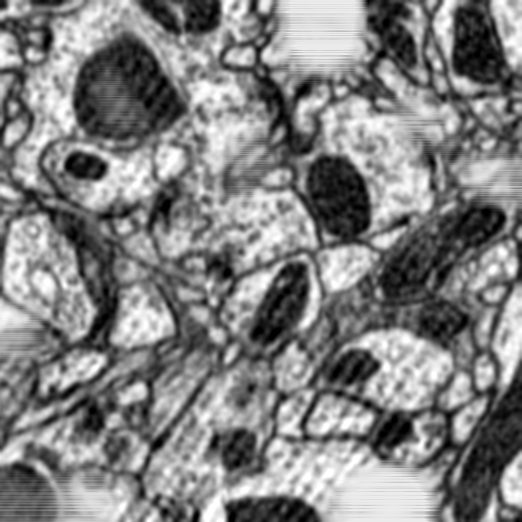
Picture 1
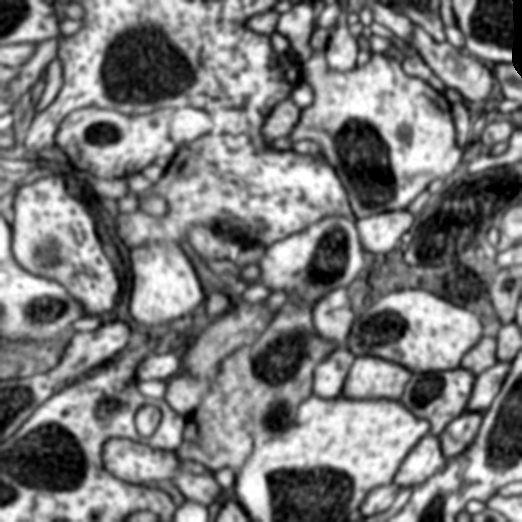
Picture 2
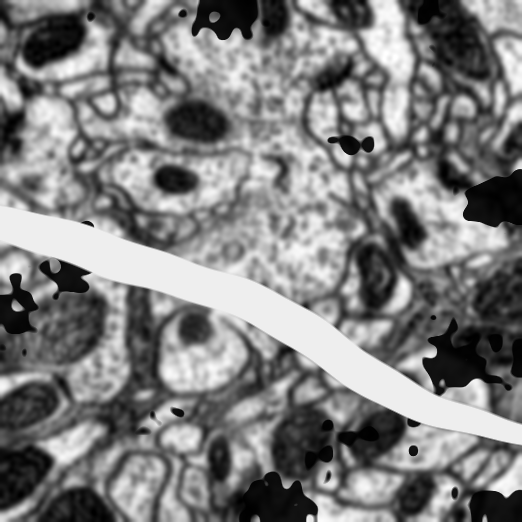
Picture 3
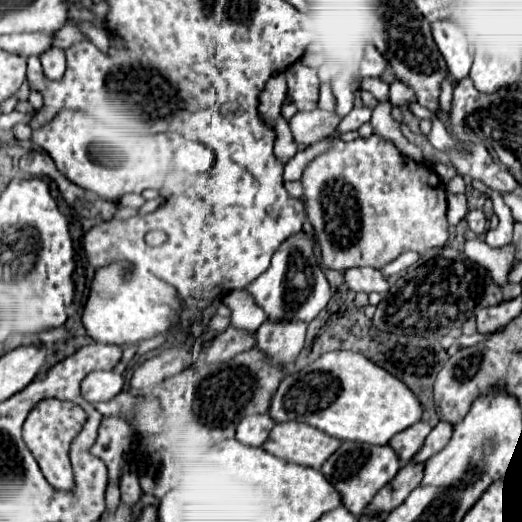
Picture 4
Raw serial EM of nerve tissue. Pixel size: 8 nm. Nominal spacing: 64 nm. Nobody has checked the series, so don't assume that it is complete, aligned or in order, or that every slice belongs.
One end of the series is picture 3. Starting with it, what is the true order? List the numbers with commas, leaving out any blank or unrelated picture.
3, 4, 2, 1

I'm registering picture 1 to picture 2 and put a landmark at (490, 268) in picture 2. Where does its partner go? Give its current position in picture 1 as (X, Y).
(467, 305)

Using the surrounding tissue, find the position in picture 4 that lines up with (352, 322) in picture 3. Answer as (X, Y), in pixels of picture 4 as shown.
(276, 313)

